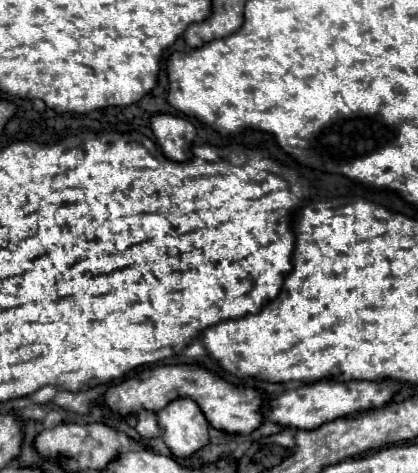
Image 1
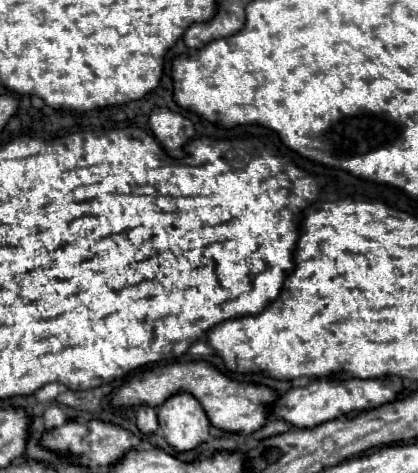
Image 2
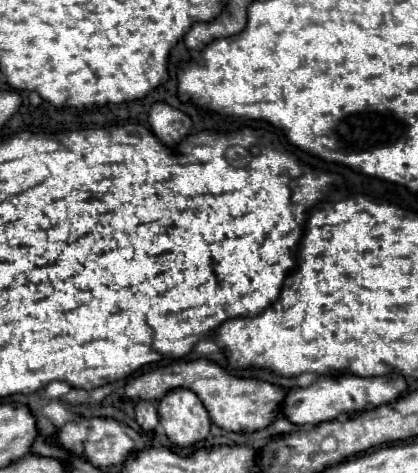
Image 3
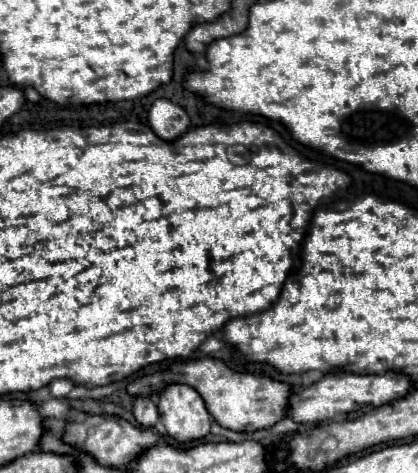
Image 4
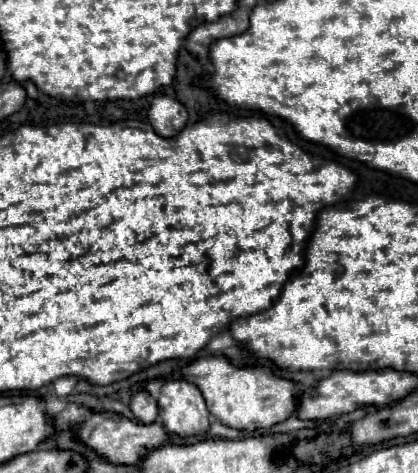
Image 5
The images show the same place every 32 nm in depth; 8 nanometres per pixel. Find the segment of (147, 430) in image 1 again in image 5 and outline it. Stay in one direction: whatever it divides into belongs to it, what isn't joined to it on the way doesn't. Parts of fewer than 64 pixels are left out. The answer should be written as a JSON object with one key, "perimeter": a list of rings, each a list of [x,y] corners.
{"perimeter":[[[138,390],[132,394],[132,400],[130,400],[130,410],[132,414],[136,416],[138,422],[154,422],[158,418],[158,404],[156,400],[150,396],[148,390]]]}

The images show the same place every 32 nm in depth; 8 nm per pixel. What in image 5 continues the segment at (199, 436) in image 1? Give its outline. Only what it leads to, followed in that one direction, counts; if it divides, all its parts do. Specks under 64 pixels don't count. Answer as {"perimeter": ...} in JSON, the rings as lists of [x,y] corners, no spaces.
{"perimeter":[[[168,378],[158,396],[160,422],[170,434],[188,436],[210,428],[202,392],[184,378]]]}

